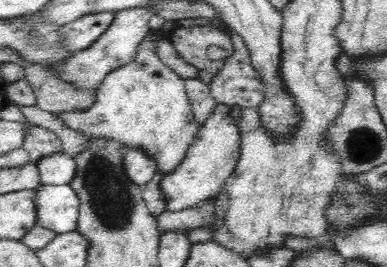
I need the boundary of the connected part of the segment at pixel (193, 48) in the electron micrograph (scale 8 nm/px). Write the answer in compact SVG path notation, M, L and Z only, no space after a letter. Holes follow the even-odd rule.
M216 25L175 27L168 34L179 56L198 69L197 78L207 83L223 68L228 56L234 52L230 36ZM210 46L218 46L227 51L227 57L211 60L207 55Z

